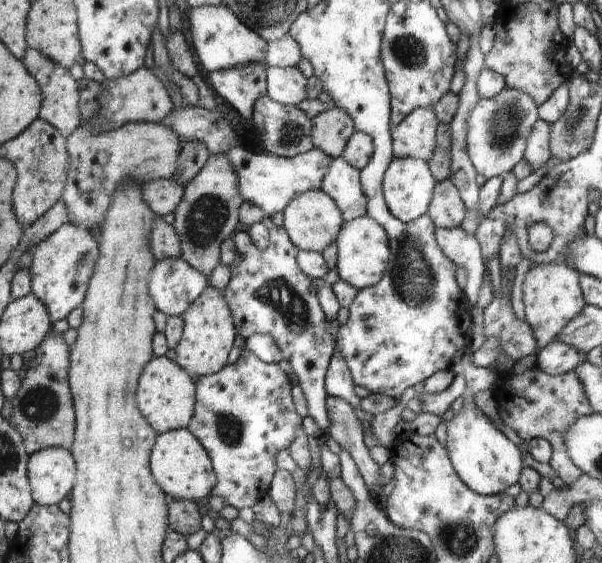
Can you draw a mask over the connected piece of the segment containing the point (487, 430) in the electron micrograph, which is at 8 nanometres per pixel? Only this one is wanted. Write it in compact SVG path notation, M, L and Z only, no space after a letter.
M474 403L462 406L460 413L444 425L447 428L446 447L452 455L453 465L461 480L471 490L477 494L491 496L504 494L506 489L512 487L512 483L518 483L520 469L524 467L518 447L501 429L494 427Z

